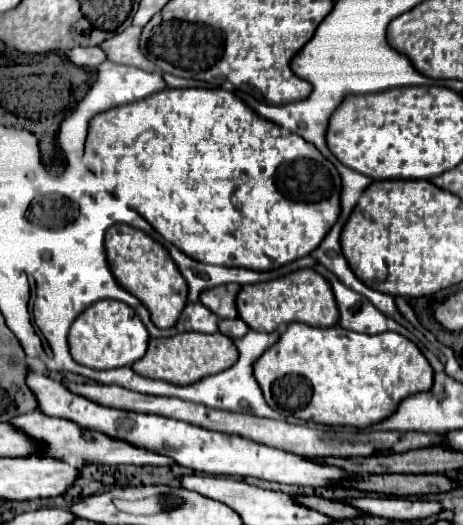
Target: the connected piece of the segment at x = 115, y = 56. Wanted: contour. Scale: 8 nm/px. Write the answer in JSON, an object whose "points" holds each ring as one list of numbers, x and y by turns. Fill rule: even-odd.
{"points":[[127,27,123,33,99,43,99,47,107,53,107,61,123,63,123,65,135,65,143,71,155,71,155,65,147,61,147,57,139,51,139,35,141,27]]}

